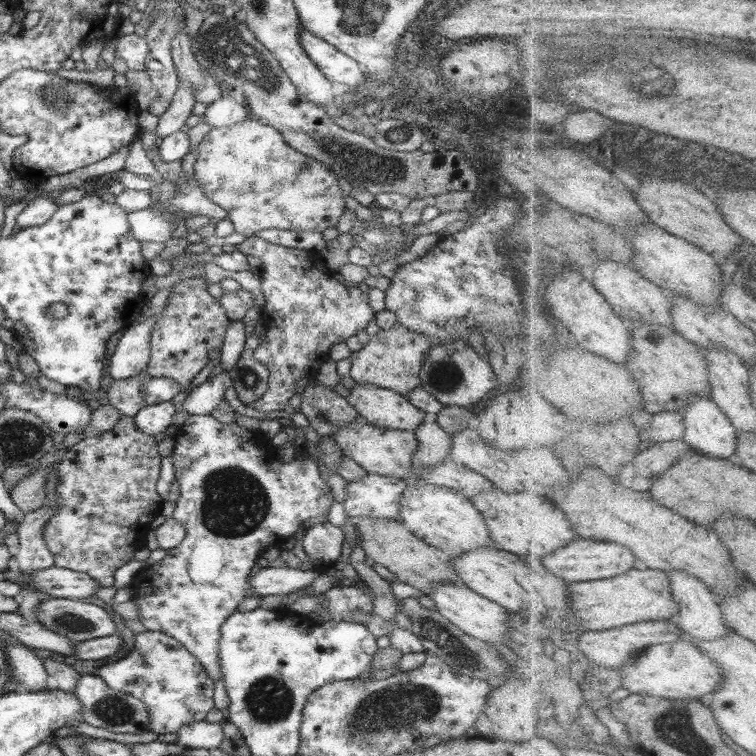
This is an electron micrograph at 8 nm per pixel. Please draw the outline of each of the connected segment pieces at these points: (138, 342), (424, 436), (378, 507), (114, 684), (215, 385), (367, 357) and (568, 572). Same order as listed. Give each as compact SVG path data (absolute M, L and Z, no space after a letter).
M164 309L147 320L137 323L126 323L108 367L114 380L126 380L138 376L150 362L150 335L156 320Z
M426 417L413 434L418 441L418 448L411 461L415 468L442 464L448 460L452 442L449 435L437 424L435 417Z
M368 473L360 481L346 484L345 513L348 517L374 517L399 520L400 499L406 479Z
M145 631L135 634L134 648L117 661L102 665L96 674L104 679L104 683L116 691L132 694L142 700L148 708L150 730L160 734L170 734L179 731L184 725L206 720L206 714L214 708L214 682L200 665L198 659L188 652L176 639L162 632Z
M229 372L208 377L186 396L182 408L189 415L211 415L216 406L219 406L223 399L225 400L225 390L230 386L232 386L232 378Z
M396 322L391 328L380 329L376 335L368 339L368 343L362 349L349 356L351 364L349 375L358 384L388 388L407 397L414 388L420 387L420 371L431 344L430 336L414 332Z
M574 540L566 548L560 548L552 554L543 558L544 565L560 578L566 578L572 582L584 582L591 580L602 580L620 576L632 569L638 568L639 558L636 553L628 546L616 543L615 541L596 541L596 540Z

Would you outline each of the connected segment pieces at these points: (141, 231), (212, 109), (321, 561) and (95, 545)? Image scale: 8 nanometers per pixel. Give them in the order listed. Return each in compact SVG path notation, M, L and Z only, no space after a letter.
M151 209L128 212L130 230L136 240L142 242L163 242L170 240L176 233L176 225L168 222L160 212Z
M230 92L207 106L203 114L211 127L228 127L252 117L248 106Z
M330 521L314 524L304 534L304 552L312 560L313 566L325 570L333 566L341 556L344 539L343 530Z
M123 415L112 431L104 432L101 436L84 438L69 449L62 461L57 464L58 481L56 481L56 511L52 513L47 524L44 526L42 537L45 546L55 555L55 565L58 568L76 570L95 577L100 586L108 588L114 586L114 572L126 562L134 558L134 552L147 546L146 534L151 530L151 522L161 514L161 506L163 504L162 496L156 491L156 482L158 482L161 470L161 459L159 446L154 436L150 436L137 430L135 421L132 417Z

